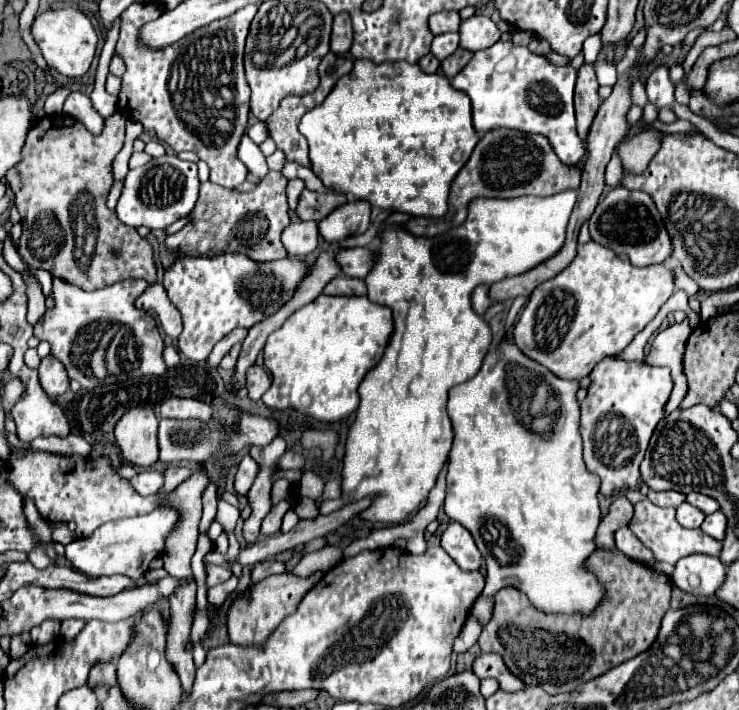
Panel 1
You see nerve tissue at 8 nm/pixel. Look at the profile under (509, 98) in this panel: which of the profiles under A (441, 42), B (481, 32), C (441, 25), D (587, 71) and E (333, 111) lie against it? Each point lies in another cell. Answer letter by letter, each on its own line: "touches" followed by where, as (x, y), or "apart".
A: apart
B: touches (488, 47)
C: apart
D: touches (574, 110)
E: touches (470, 105)

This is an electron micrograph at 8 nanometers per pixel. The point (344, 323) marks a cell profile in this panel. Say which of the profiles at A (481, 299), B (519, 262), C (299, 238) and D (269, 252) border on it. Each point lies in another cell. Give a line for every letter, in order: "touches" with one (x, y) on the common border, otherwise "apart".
A: apart
B: touches (383, 352)
C: apart
D: apart

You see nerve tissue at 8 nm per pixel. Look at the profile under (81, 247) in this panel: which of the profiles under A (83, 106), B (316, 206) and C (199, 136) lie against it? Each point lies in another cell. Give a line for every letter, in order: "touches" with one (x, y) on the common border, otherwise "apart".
A: touches (84, 125)
B: apart
C: touches (123, 114)

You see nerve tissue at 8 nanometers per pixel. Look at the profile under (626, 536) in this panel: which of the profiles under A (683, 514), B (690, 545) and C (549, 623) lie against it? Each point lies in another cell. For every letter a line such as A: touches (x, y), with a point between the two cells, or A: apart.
A: apart
B: touches (642, 542)
C: touches (627, 555)

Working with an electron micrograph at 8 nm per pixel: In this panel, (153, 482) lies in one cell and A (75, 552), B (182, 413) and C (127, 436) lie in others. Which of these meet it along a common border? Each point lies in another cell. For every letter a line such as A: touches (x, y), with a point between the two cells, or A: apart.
A: touches (163, 481)
B: apart
C: touches (147, 468)

